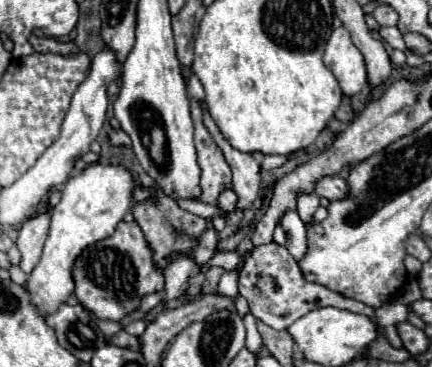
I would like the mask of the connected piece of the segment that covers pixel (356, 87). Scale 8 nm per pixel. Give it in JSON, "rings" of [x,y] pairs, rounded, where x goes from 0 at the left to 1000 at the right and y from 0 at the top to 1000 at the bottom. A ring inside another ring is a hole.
{"rings":[[[785,74],[766,90],[748,166],[780,210],[789,248],[799,259],[822,259],[845,237],[850,226],[845,161],[836,155],[836,139],[817,123],[813,95],[799,74]]]}

